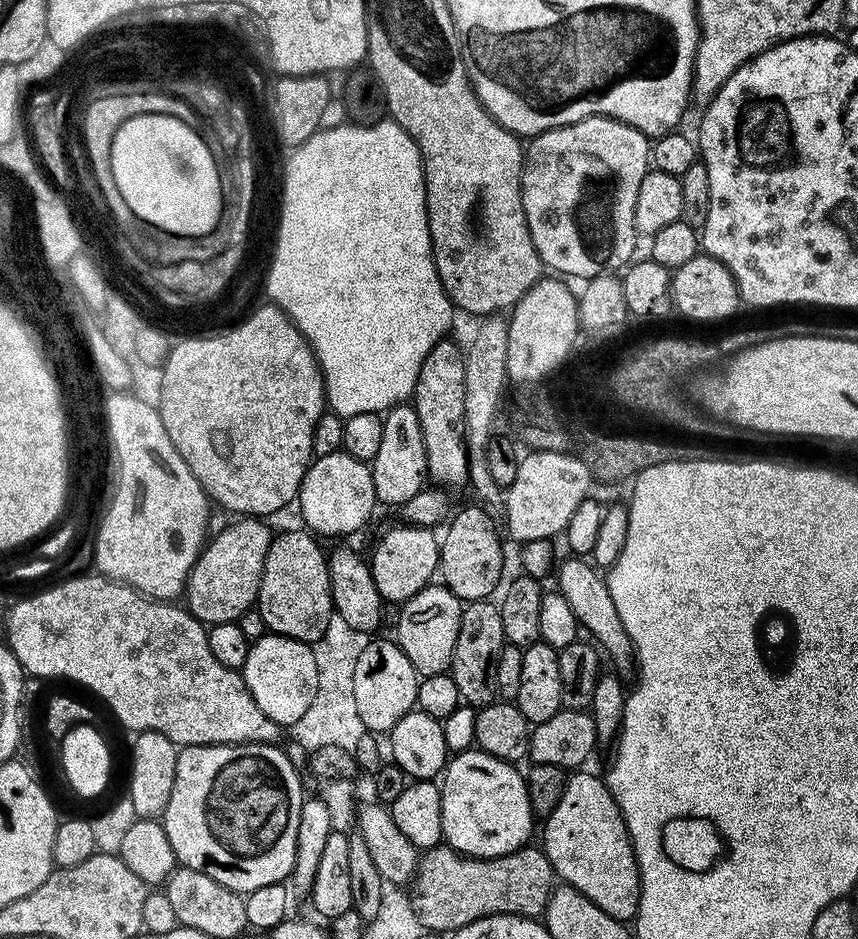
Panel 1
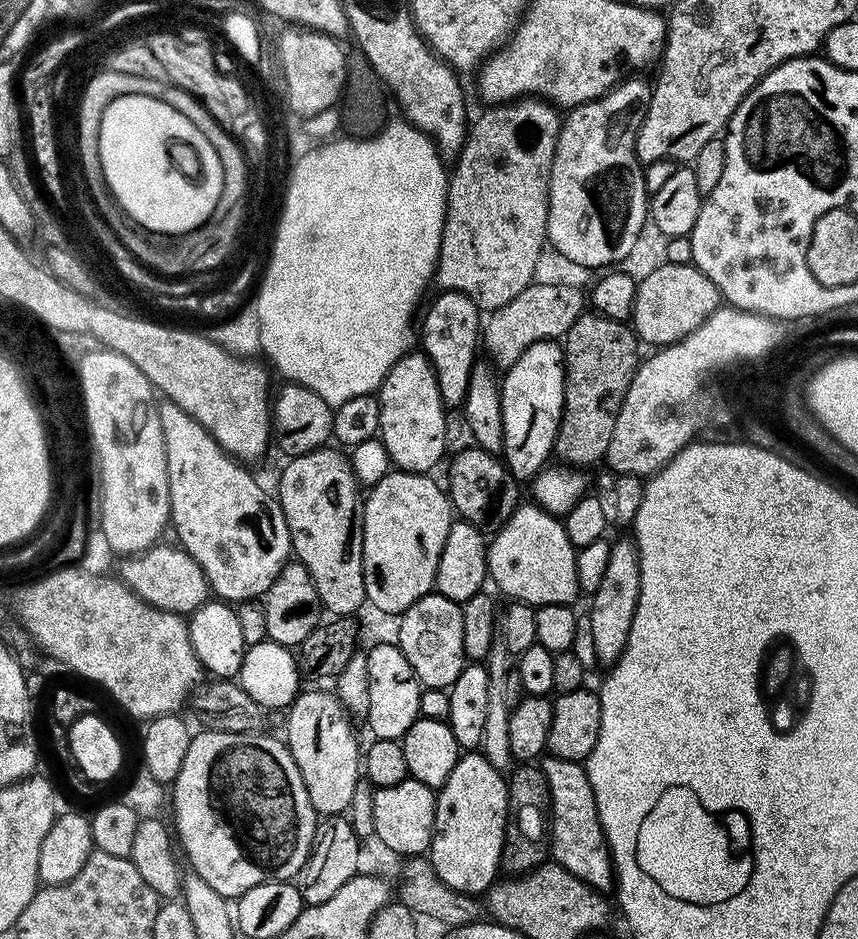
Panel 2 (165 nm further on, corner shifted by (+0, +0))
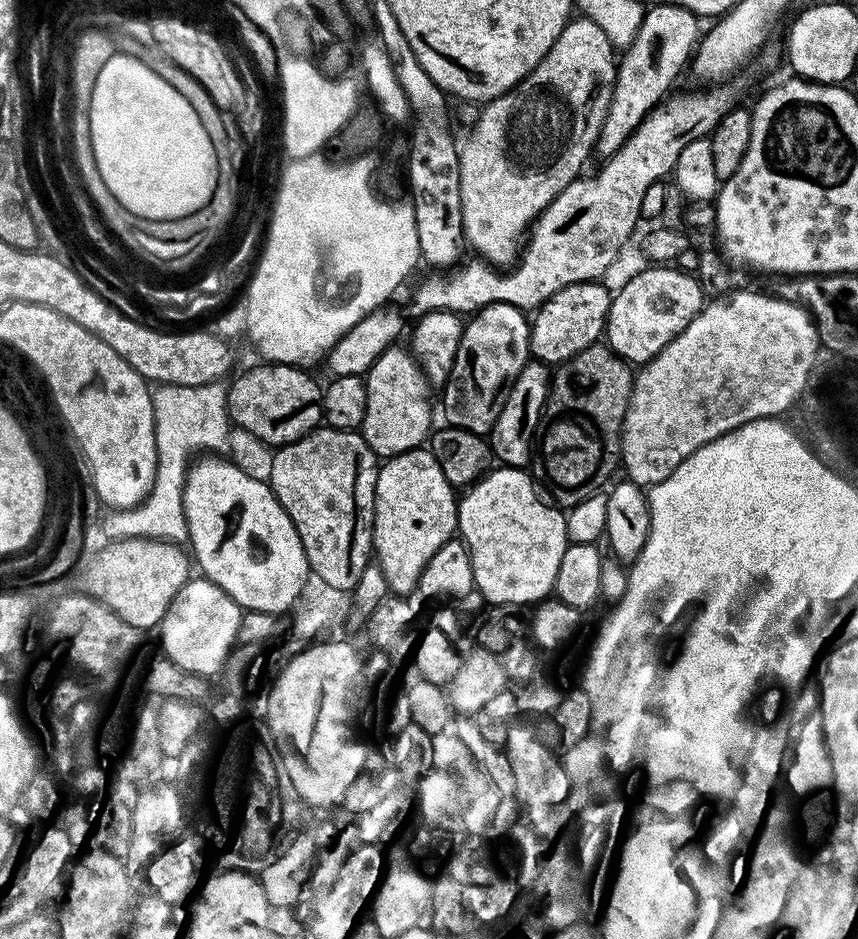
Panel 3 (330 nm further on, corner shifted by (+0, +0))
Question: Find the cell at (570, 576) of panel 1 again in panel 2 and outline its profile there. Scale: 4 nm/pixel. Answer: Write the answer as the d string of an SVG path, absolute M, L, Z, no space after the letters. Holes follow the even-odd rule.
M535 502L521 503L513 515L500 525L496 537L491 537L488 545L488 575L491 583L496 583L500 592L505 592L512 602L531 604L566 604L571 605L575 596L581 595L576 573L577 549L573 548L570 538L566 534L563 523L557 517L541 508Z

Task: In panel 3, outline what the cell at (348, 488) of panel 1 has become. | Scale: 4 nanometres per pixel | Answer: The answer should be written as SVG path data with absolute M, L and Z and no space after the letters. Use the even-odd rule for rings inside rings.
M395 344L376 359L365 377L367 386L366 414L360 433L379 459L385 460L421 447L432 430L430 385L419 369L415 357Z

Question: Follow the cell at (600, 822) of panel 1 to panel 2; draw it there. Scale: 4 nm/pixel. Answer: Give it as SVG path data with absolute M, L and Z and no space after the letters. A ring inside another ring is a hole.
M545 755L542 767L552 795L552 815L550 817L550 856L570 874L586 882L597 892L604 894L613 887L614 869L612 856L608 853L608 843L598 818L598 806L594 790L590 786L588 769L583 763Z

